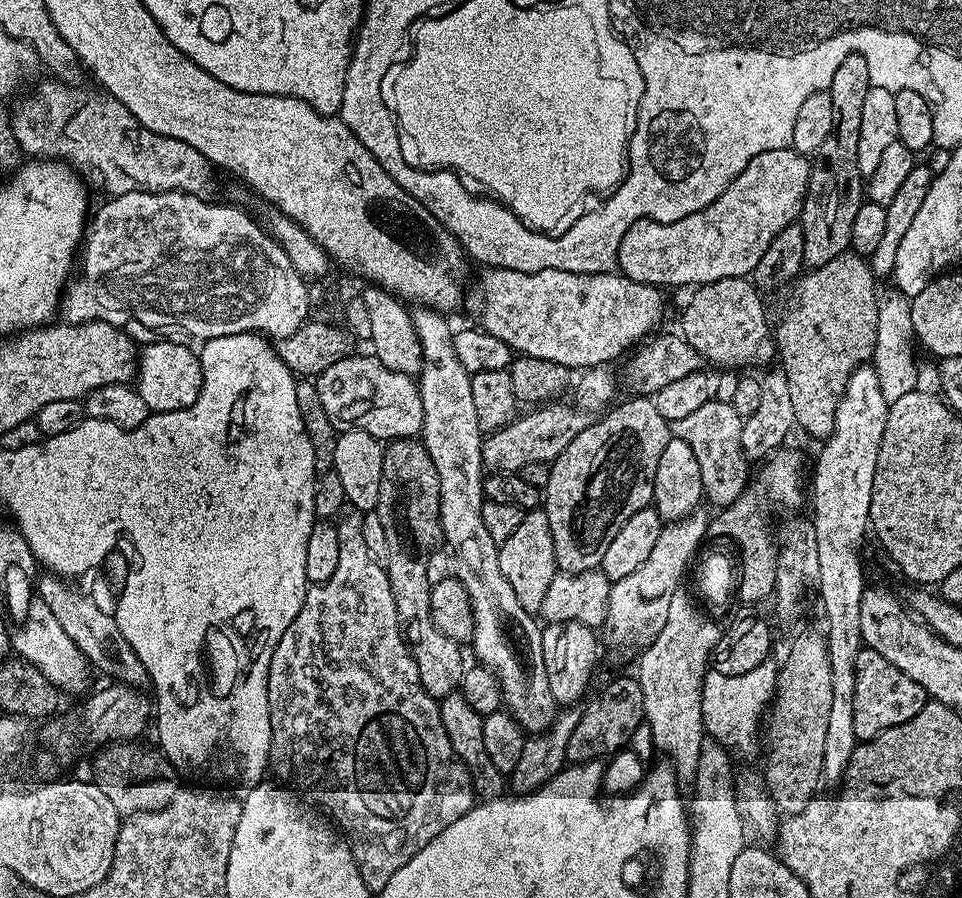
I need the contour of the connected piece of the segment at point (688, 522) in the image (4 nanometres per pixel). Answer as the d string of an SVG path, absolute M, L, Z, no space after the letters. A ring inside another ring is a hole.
M697 510L686 518L669 523L661 530L658 542L654 542L650 558L646 558L646 562L642 562L634 574L613 583L602 625L603 643L605 640L610 647L628 652L631 648L643 650L654 642L655 636L666 623L666 612L675 588L682 584L684 571L689 571L694 557L705 543L709 519L709 513Z

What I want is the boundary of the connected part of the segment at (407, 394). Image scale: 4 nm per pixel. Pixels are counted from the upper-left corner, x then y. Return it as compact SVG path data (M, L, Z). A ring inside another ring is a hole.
M367 355L342 358L315 377L319 401L327 418L340 434L362 430L381 442L419 437L424 431L419 383L413 377L382 366L375 355Z

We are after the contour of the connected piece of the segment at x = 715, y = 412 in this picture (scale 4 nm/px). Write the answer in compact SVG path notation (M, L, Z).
M715 398L708 400L706 406L693 410L687 418L671 421L671 435L682 438L682 442L686 442L690 450L694 450L694 458L698 458L698 470L702 470L702 486L707 503L716 504L715 506L733 504L749 487L750 460L742 446L744 422L745 417L734 410L732 403L720 402Z

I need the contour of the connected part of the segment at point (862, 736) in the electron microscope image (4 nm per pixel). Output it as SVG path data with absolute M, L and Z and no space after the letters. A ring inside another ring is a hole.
M873 648L860 649L854 666L854 734L857 741L873 740L882 730L910 722L926 702L926 693L914 678L906 678L898 666L886 662Z

